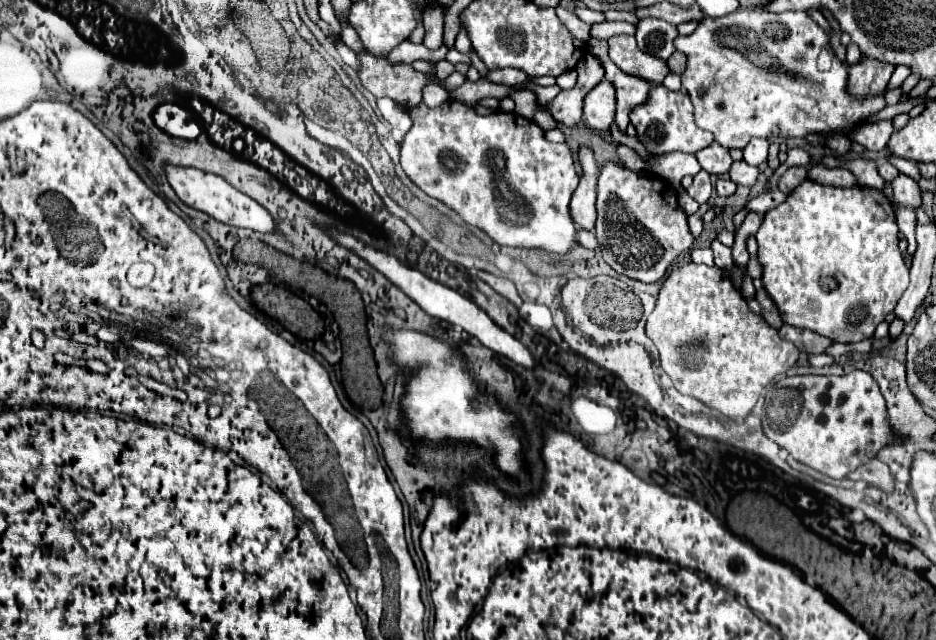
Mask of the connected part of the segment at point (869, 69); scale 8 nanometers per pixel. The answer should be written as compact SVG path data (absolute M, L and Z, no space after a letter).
M864 57L848 71L848 93L856 99L872 99L876 95L882 95L892 71L894 65Z

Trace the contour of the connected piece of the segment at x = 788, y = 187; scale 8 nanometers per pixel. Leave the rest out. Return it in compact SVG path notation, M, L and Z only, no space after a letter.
M790 167L784 175L782 175L782 179L778 181L778 189L782 191L782 193L790 193L794 187L798 187L804 179L808 177L808 169L806 167Z

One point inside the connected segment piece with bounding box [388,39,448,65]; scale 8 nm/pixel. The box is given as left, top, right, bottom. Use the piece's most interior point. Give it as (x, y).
(406, 52)

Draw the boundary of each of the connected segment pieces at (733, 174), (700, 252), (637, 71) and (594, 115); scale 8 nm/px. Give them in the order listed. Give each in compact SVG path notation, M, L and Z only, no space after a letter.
M734 161L732 167L730 167L730 179L736 183L736 185L748 185L752 187L758 179L758 169L756 167L750 167L748 163L744 161Z
M692 249L692 261L694 263L704 263L704 265L714 265L714 255L712 249Z
M632 35L610 37L608 55L624 73L642 77L650 83L662 83L662 79L668 75L666 61L642 53Z
M602 79L584 99L584 121L590 129L608 129L614 123L614 85Z

